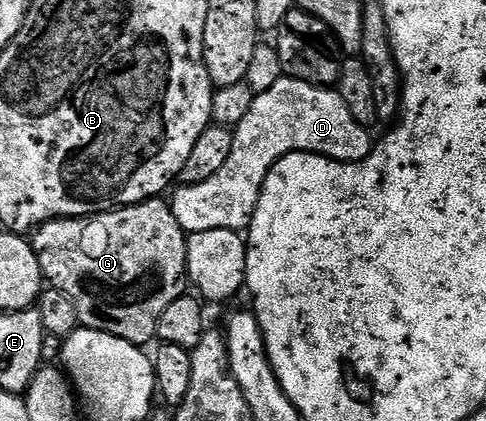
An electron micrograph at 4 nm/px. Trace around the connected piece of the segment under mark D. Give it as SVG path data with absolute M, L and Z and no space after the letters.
M285 75L278 83L274 83L274 87L270 87L270 91L256 94L246 119L242 119L242 123L235 126L230 159L226 159L222 171L197 185L180 185L177 193L170 197L174 219L178 219L185 234L215 229L247 230L266 175L278 159L291 153L318 153L321 157L331 157L334 161L364 161L371 155L374 144L374 137L368 133L371 132L360 125L354 115L350 115L350 107L342 103L335 88L311 85Z

